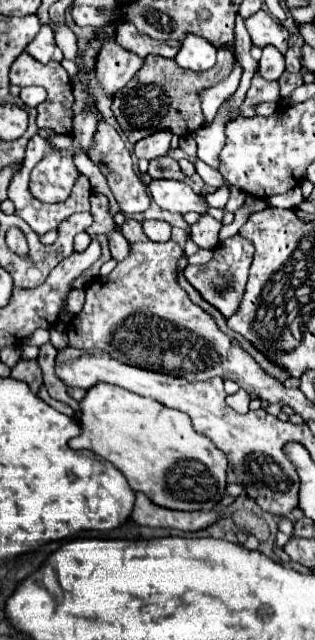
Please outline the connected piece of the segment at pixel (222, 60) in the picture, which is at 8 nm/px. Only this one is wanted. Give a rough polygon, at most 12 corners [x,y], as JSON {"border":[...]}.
{"border":[[218,48],[206,72],[146,56],[112,98],[132,144],[160,130],[204,124],[200,88],[222,82],[234,54]]}

